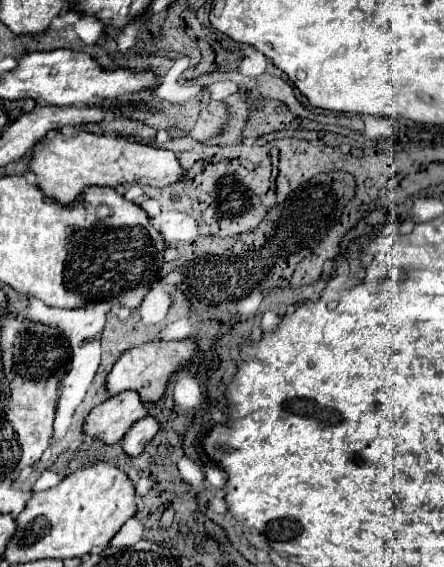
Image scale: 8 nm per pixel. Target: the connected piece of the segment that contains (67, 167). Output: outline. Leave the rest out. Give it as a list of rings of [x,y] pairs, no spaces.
[[[80,131],[76,135],[54,133],[52,139],[38,141],[28,155],[28,167],[36,175],[36,185],[52,199],[70,205],[86,185],[114,187],[122,183],[142,183],[152,187],[166,187],[182,179],[182,167],[172,151],[154,149],[124,137],[106,137]]]

